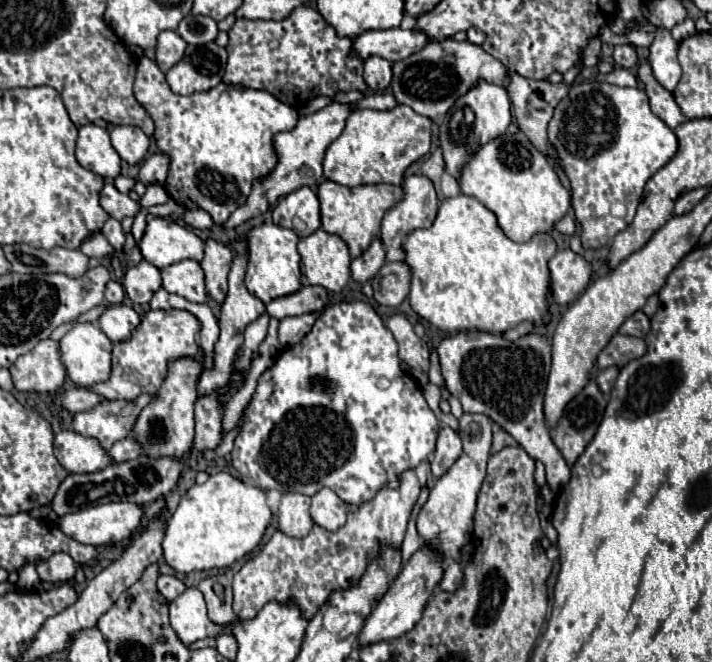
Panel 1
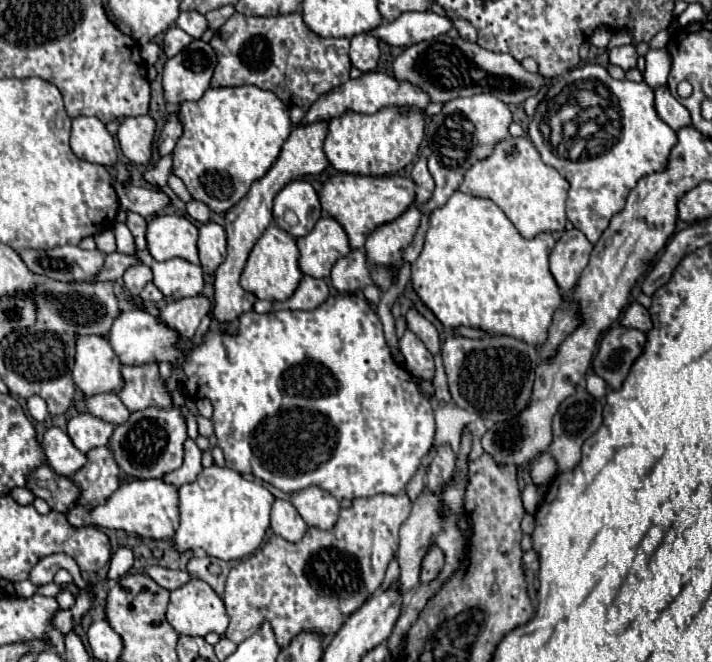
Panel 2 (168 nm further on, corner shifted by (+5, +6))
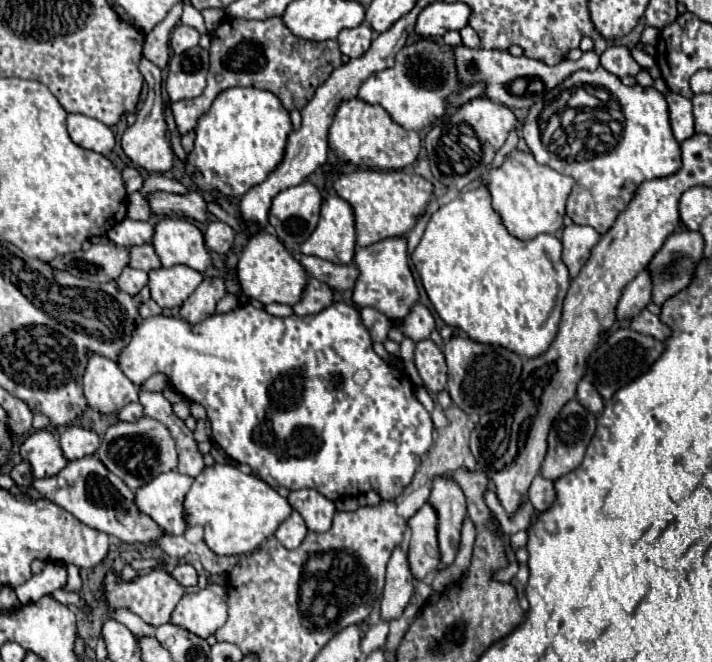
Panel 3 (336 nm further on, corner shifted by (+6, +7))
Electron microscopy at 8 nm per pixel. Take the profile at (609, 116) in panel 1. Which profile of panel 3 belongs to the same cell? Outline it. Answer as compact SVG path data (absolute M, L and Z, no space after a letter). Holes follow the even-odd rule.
M602 66L594 72L578 70L558 88L530 108L522 136L540 164L576 180L578 186L572 188L566 202L566 214L572 222L592 226L604 234L630 202L640 182L670 176L680 168L680 144L670 128L666 100L656 88L624 86L618 76ZM564 94L576 98L576 104L570 100L570 106L578 108L578 116L572 126L558 128L558 96Z

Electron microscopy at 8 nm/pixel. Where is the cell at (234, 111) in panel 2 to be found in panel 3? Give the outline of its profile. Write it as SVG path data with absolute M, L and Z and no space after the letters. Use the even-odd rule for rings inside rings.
M228 88L216 96L196 124L194 150L186 158L186 174L200 192L240 198L282 162L286 138L292 130L280 98L260 88Z

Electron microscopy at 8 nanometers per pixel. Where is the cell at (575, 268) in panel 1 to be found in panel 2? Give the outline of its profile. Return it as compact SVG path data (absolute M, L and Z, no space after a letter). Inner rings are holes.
M577 229L565 231L557 241L549 263L551 273L563 293L569 293L575 287L581 271L589 261L591 249L593 245L589 243L589 239Z

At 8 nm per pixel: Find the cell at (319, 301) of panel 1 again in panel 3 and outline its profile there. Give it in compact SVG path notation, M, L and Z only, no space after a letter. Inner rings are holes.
M308 278L308 284L302 292L302 298L296 306L292 306L292 310L298 316L306 316L306 314L318 314L320 310L324 310L324 306L330 306L334 300L332 290L328 284L316 280L316 278Z

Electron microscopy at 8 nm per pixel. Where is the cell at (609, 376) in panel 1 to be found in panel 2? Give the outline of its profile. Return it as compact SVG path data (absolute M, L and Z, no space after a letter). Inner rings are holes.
M589 375L589 377L587 377L587 385L585 385L585 389L587 389L589 395L593 395L595 399L603 399L605 393L607 393L607 385L605 385L605 381L603 381L601 377L597 377L597 375Z

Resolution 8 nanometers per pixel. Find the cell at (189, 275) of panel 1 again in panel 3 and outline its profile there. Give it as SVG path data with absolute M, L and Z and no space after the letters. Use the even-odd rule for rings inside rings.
M188 266L160 268L160 284L148 284L152 300L162 308L180 306L204 280L204 276Z

